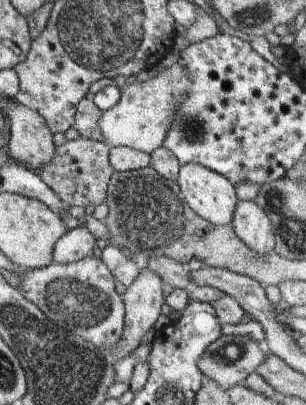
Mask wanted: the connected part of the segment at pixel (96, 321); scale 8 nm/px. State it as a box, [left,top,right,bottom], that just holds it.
[18,254,125,351]

